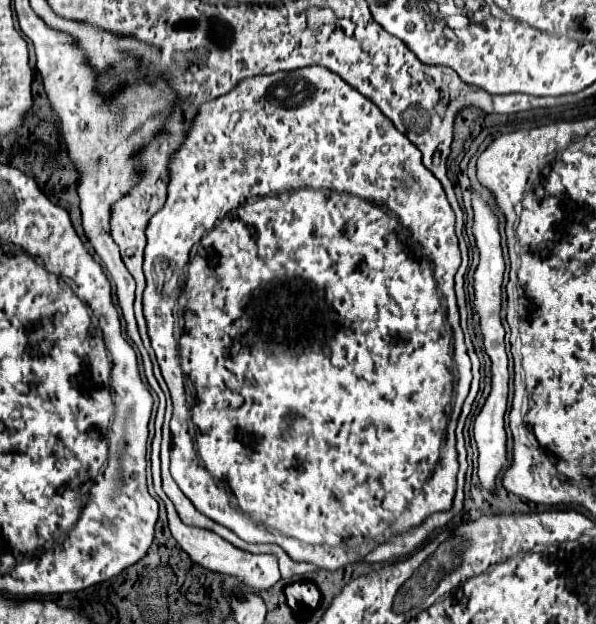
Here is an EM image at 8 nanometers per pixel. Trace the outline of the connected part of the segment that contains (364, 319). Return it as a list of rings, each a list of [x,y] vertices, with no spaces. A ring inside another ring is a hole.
[[[304,67],[298,71],[282,71],[282,73],[272,73],[272,75],[258,75],[258,77],[250,77],[244,79],[242,83],[238,83],[238,87],[234,91],[230,91],[228,95],[222,95],[218,99],[212,99],[208,103],[204,103],[198,111],[198,117],[194,119],[194,125],[184,141],[184,145],[172,155],[170,161],[170,185],[168,185],[168,199],[166,205],[150,219],[150,225],[146,229],[146,237],[148,237],[148,245],[144,251],[143,272],[146,275],[146,291],[144,291],[144,317],[148,323],[148,335],[150,335],[150,343],[154,349],[158,365],[160,365],[161,373],[164,375],[164,381],[170,389],[172,403],[174,403],[174,415],[170,421],[170,429],[172,429],[172,463],[170,463],[170,471],[174,481],[178,483],[180,491],[194,503],[194,507],[208,515],[210,519],[226,525],[228,529],[232,529],[240,539],[248,541],[248,543],[278,543],[280,547],[284,547],[284,551],[294,559],[294,561],[306,561],[306,563],[314,563],[320,569],[328,569],[328,571],[336,571],[340,567],[344,567],[346,563],[354,563],[364,559],[364,555],[368,555],[372,549],[368,547],[366,541],[376,539],[378,535],[382,535],[392,523],[392,533],[406,533],[410,527],[416,527],[416,523],[422,523],[428,515],[436,513],[436,511],[446,511],[452,505],[454,499],[454,491],[456,491],[456,473],[458,473],[458,453],[456,453],[456,439],[454,439],[454,431],[448,429],[448,417],[450,417],[450,403],[452,409],[460,409],[468,391],[470,391],[470,381],[472,381],[472,371],[470,371],[470,357],[466,353],[466,345],[464,345],[464,333],[460,325],[460,315],[457,306],[457,300],[454,290],[454,276],[460,267],[460,249],[458,249],[458,237],[454,233],[454,211],[446,199],[446,193],[442,189],[442,185],[438,183],[438,179],[434,179],[434,175],[422,165],[422,153],[414,147],[414,143],[410,143],[396,127],[394,123],[362,93],[358,93],[354,87],[350,87],[340,75],[332,73],[326,67]],[[200,243],[200,249],[196,251],[196,255],[190,259],[190,251],[192,247]],[[190,261],[188,273],[186,273],[186,265]],[[156,265],[174,265],[178,269],[178,273],[186,273],[186,283],[182,287],[180,299],[178,299],[178,307],[176,307],[176,299],[172,299],[170,295],[164,295],[158,291],[156,285],[156,275],[154,269]],[[284,277],[286,277],[286,315],[284,315]],[[314,293],[316,293],[316,327],[314,327]],[[174,309],[176,309],[176,317],[178,317],[178,331],[180,331],[180,339],[176,341],[174,337]],[[190,423],[196,425],[196,435],[190,433]],[[230,497],[236,497],[238,503],[232,503]],[[342,541],[350,541],[348,547],[356,547],[358,549],[348,549],[348,547],[340,547]]]

